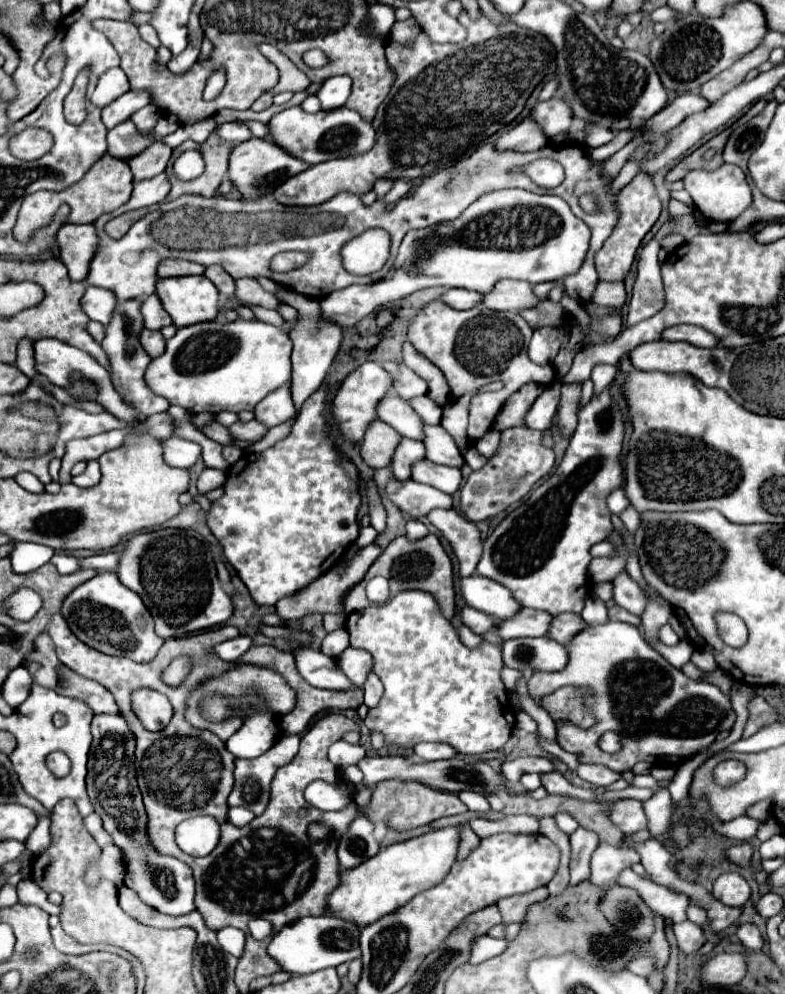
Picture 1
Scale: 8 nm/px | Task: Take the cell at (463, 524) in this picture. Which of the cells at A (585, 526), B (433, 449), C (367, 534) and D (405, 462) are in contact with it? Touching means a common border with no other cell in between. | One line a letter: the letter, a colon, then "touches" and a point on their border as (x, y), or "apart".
A: touches (481, 556)
B: apart
C: apart
D: apart

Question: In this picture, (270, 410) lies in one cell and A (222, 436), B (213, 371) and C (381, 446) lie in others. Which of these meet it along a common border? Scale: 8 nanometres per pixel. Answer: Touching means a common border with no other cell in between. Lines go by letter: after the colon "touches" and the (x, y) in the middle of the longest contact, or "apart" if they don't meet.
A: apart
B: touches (269, 393)
C: apart

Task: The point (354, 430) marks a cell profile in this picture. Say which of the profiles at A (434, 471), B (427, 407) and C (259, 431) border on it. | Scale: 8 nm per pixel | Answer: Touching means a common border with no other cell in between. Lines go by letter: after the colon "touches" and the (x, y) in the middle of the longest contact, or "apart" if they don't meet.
A: apart
B: apart
C: apart

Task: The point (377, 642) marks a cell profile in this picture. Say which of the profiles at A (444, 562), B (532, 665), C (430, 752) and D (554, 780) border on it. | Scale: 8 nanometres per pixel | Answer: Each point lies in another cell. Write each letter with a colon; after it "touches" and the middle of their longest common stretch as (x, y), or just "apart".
A: touches (427, 592)
B: touches (502, 656)
C: touches (438, 742)
D: apart

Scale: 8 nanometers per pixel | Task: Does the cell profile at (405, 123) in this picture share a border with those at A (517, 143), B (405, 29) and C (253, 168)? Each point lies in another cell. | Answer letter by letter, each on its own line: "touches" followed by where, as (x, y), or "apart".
A: touches (499, 132)
B: touches (402, 44)
C: touches (289, 177)

